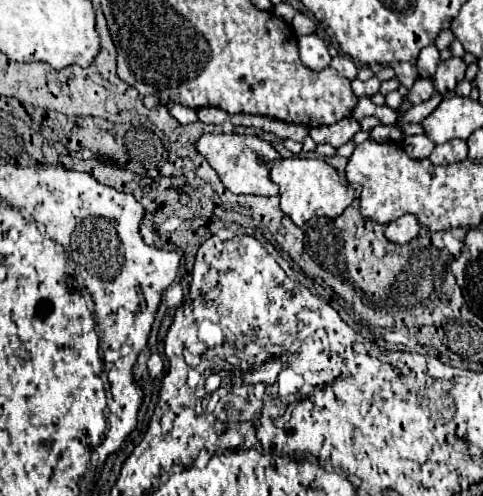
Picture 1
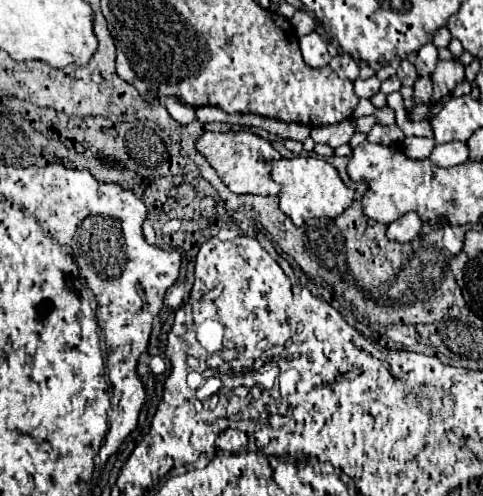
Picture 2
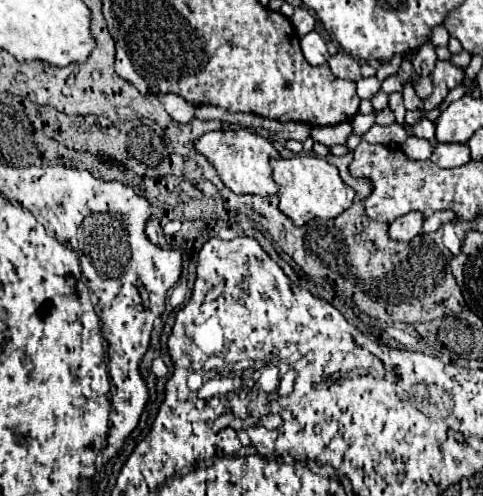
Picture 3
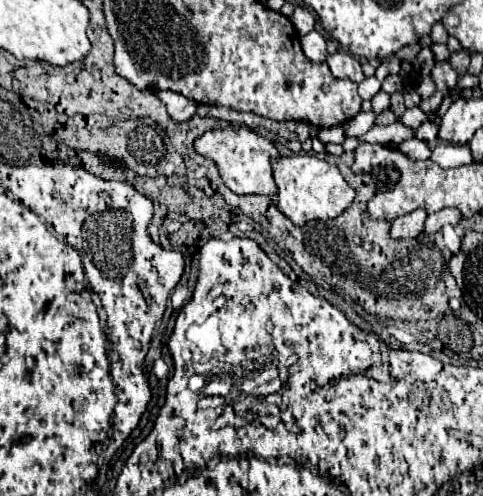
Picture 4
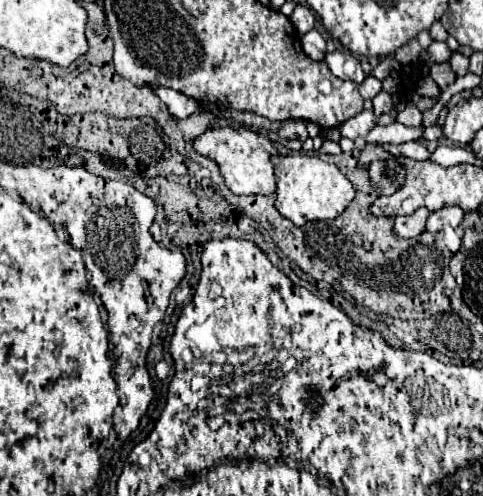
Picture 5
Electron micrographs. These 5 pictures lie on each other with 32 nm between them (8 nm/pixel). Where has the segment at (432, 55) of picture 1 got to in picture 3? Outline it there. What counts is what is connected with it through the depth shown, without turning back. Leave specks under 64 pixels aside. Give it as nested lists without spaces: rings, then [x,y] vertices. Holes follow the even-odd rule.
[[[430,42],[424,44],[424,46],[420,46],[420,50],[416,52],[412,64],[414,64],[416,74],[420,74],[420,76],[430,76],[430,72],[434,70],[434,64],[436,64],[434,46],[432,46]]]

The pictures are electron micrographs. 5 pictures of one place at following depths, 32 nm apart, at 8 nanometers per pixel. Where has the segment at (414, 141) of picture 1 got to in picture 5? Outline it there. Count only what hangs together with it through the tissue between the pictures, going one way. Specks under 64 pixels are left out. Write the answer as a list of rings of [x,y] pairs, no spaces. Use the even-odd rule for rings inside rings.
[[[406,142],[406,144],[389,145],[384,144],[384,149],[394,155],[406,156],[410,160],[428,160],[430,152],[420,142]]]

